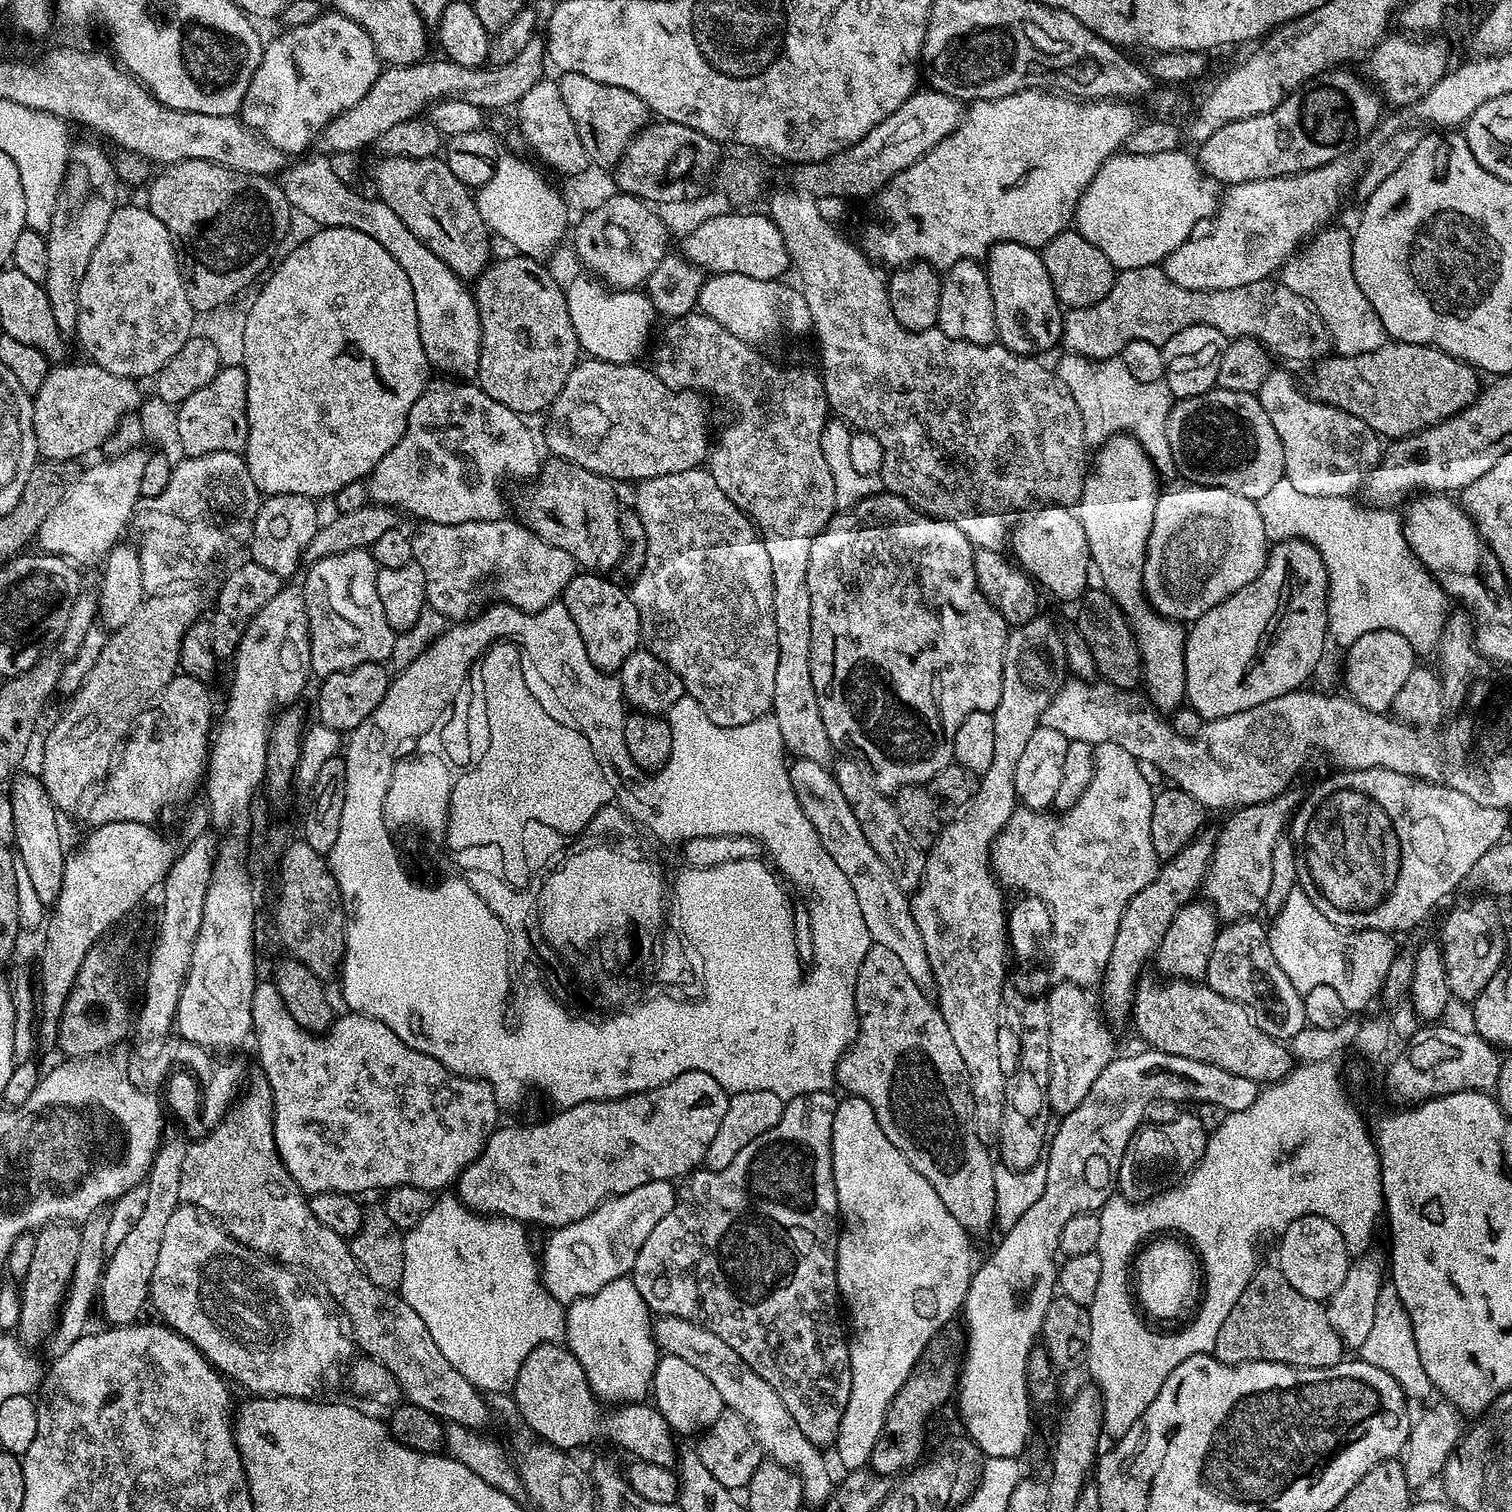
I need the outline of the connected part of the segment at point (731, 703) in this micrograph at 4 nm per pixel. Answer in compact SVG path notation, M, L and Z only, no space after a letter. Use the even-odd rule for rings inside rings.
M707 467L691 468L682 470L678 474L666 474L653 480L643 481L636 492L636 516L635 519L642 526L648 541L646 542L646 562L638 574L636 580L631 581L630 595L634 606L638 610L640 619L640 642L643 651L654 654L678 678L682 678L682 686L686 695L694 698L702 710L714 722L723 728L733 728L734 726L746 726L753 724L758 718L769 715L774 702L774 673L778 670L778 626L774 626L774 578L770 570L770 554L766 554L766 546L760 533L756 530L756 525L748 519L726 494L714 482L711 471Z

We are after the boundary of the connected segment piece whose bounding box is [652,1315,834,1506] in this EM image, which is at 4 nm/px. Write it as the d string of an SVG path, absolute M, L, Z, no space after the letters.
M657 1315L652 1325L652 1336L656 1340L657 1349L663 1355L677 1356L690 1362L690 1366L702 1370L702 1374L706 1374L706 1378L714 1382L714 1390L718 1390L725 1409L742 1414L742 1422L750 1426L765 1457L776 1460L796 1473L804 1491L805 1505L824 1506L829 1503L834 1481L828 1477L828 1464L820 1453L823 1451L814 1442L810 1442L810 1438L806 1438L802 1430L798 1430L798 1422L790 1418L790 1410L786 1410L782 1398L778 1398L778 1390L774 1390L774 1386L770 1386L766 1378L758 1378L756 1371L746 1366L746 1362L738 1358L738 1353L730 1350L730 1346L726 1346L726 1342L718 1338L718 1334L710 1334L710 1330L686 1318Z

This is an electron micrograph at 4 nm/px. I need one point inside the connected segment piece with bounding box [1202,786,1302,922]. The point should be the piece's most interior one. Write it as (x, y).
(1238, 879)

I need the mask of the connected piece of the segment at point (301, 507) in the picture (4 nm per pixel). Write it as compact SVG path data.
M278 494L261 499L250 541L251 563L266 566L266 570L274 570L274 574L282 578L294 575L296 563L301 563L304 550L310 546L310 538L314 538L322 523L322 517L316 513L316 504L313 497L302 494Z

